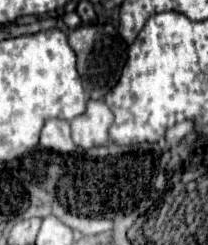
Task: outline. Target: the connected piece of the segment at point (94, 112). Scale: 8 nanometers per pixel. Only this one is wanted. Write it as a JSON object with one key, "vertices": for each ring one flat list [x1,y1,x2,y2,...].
{"vertices":[[91,100,87,104,85,114,77,116,71,122,73,142,79,148,95,148,109,144,109,126,113,124,113,112,105,106,105,102]]}

